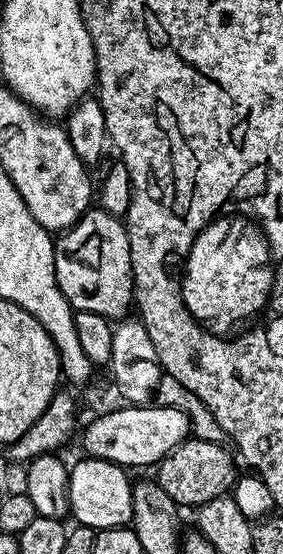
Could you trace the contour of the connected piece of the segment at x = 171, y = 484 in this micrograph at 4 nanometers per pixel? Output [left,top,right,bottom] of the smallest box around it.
[154,436,238,508]

